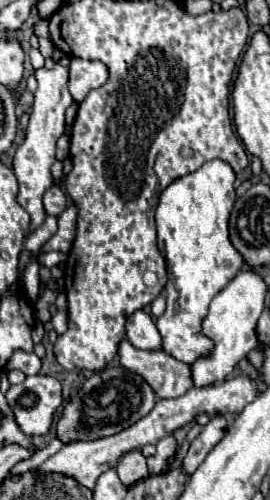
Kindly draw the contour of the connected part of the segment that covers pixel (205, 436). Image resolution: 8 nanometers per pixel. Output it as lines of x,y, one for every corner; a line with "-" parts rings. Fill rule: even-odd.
224,416
212,418
202,428
202,432
190,442
188,454
184,456
184,462
182,462
184,468
182,468
182,472
186,476
190,476
192,472
196,472
196,468
202,464
202,460
208,456
208,452
224,438
224,432
226,432
226,420
224,420

